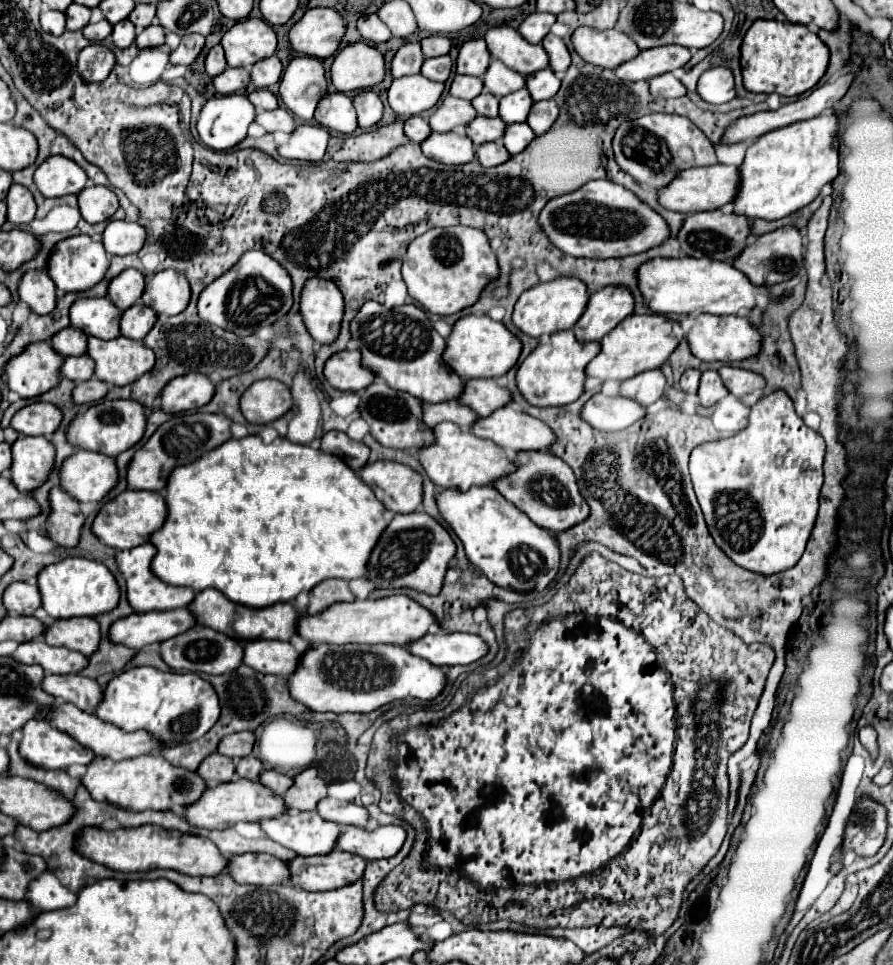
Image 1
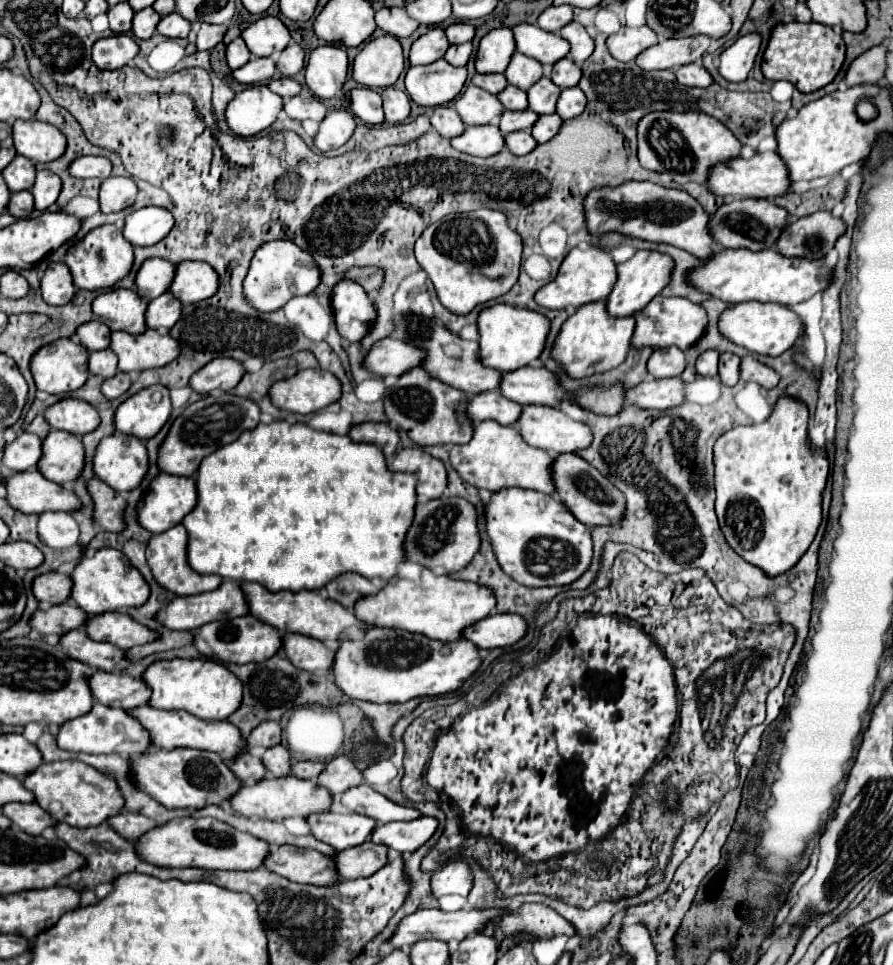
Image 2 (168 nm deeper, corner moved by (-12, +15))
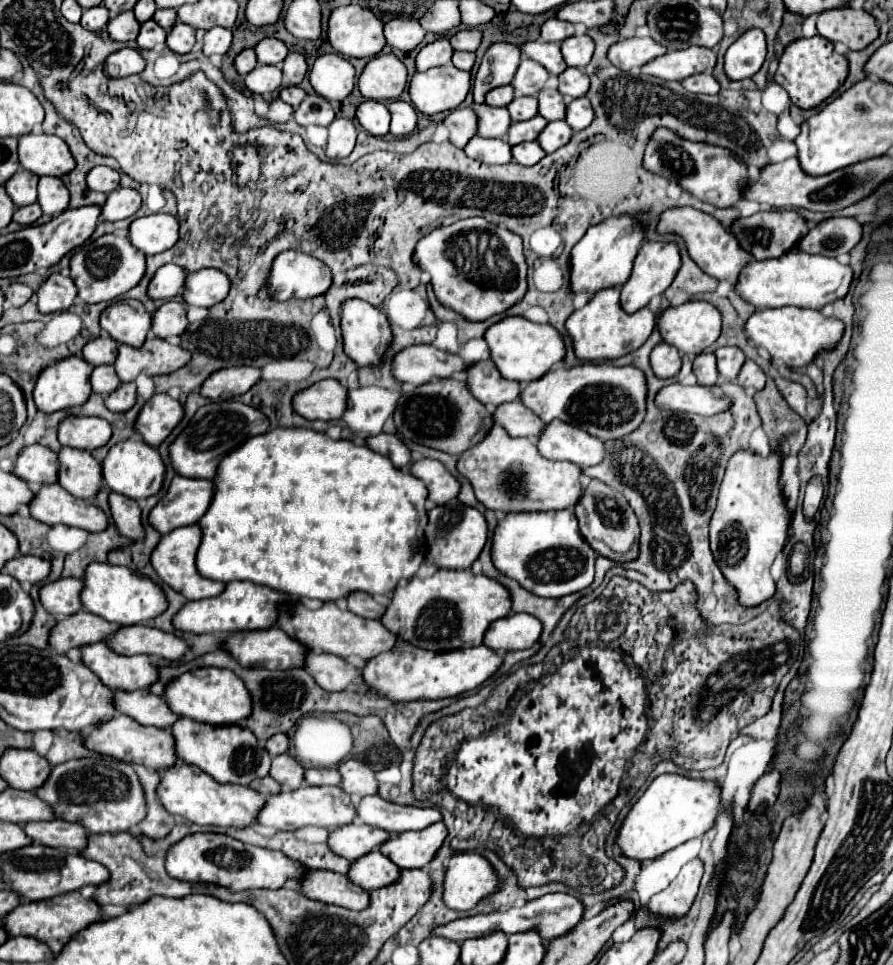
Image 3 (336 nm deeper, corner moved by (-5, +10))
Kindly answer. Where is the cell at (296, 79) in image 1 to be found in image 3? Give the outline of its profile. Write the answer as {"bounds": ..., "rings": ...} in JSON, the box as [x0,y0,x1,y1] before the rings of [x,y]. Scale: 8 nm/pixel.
{"bounds":[309,53,355,101],"rings":[[[325,53],[309,69],[309,83],[323,99],[341,101],[353,89],[355,69],[339,53]]]}

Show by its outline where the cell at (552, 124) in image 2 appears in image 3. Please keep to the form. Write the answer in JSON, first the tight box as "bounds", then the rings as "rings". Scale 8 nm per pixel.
{"bounds":[539,121,571,153],"rings":[[[551,121],[539,135],[539,145],[545,153],[551,153],[559,147],[563,147],[571,139],[571,127],[565,121]]]}

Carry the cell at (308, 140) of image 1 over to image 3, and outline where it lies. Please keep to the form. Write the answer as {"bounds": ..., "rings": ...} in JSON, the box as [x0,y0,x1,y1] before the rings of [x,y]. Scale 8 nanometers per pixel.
{"bounds":[325,117,357,159],"rings":[[[343,117],[335,119],[329,125],[329,137],[327,137],[325,155],[331,157],[331,159],[347,157],[355,147],[355,137],[357,137],[357,129],[355,129],[351,119],[343,119]]]}

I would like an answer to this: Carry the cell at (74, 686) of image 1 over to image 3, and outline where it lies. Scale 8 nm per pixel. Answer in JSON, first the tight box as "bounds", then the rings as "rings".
{"bounds":[113,689,179,727],"rings":[[[137,689],[137,691],[113,691],[113,707],[119,713],[129,715],[141,725],[155,725],[155,727],[171,727],[179,717],[171,713],[165,705],[165,701],[157,695],[151,695],[147,689]]]}

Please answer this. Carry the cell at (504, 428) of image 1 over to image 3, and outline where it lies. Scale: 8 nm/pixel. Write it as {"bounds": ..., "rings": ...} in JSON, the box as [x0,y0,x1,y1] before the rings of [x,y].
{"bounds":[535,419,603,467],"rings":[[[553,419],[543,427],[535,447],[545,459],[571,461],[579,467],[603,461],[603,441],[561,419]]]}

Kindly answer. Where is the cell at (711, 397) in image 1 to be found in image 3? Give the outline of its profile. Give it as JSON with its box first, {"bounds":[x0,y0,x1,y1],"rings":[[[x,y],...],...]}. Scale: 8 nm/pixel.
{"bounds":[715,347,745,379],"rings":[[[721,347],[715,351],[715,357],[717,357],[719,375],[727,379],[735,379],[741,365],[745,363],[745,355],[735,347]]]}

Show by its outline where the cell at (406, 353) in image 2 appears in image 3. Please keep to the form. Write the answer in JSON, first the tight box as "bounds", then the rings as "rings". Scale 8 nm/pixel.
{"bounds":[391,345,467,385],"rings":[[[411,345],[393,357],[391,375],[401,383],[423,385],[435,377],[449,377],[455,371],[465,371],[467,363],[433,345]]]}

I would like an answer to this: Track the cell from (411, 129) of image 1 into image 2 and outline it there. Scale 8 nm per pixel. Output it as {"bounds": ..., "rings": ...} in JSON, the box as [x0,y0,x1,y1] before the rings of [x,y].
{"bounds":[432,106,464,138],"rings":[[[438,106],[434,108],[432,112],[432,128],[436,132],[440,132],[444,138],[454,138],[454,136],[460,136],[464,132],[464,122],[462,118],[458,116],[458,112],[452,108],[452,106]]]}

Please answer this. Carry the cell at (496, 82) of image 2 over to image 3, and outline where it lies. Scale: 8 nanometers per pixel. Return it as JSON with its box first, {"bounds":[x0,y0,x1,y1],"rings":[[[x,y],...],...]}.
{"bounds":[485,85,513,107],"rings":[[[503,85],[503,87],[495,87],[485,95],[485,103],[493,105],[493,107],[505,107],[509,105],[513,99],[513,89],[511,85]]]}

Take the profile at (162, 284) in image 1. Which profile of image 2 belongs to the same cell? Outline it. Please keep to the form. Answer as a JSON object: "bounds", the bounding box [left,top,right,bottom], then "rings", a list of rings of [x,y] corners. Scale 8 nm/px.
{"bounds":[170,262,218,302],"rings":[[[182,262],[176,266],[176,276],[170,292],[182,302],[200,302],[218,292],[218,272],[206,262]]]}

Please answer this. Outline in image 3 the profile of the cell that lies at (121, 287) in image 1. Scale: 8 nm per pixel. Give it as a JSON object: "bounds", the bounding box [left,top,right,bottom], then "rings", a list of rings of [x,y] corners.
{"bounds":[147,265,185,301],"rings":[[[163,265],[155,271],[153,279],[149,281],[147,295],[149,299],[159,299],[159,301],[173,299],[177,293],[181,293],[183,281],[185,281],[183,269],[179,269],[177,265]]]}

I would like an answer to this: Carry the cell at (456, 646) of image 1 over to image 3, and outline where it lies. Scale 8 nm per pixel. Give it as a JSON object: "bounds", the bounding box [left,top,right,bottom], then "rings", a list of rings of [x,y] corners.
{"bounds":[483,613,541,653],"rings":[[[515,613],[493,621],[485,631],[483,643],[497,653],[527,649],[539,639],[541,629],[541,623],[533,615]]]}

